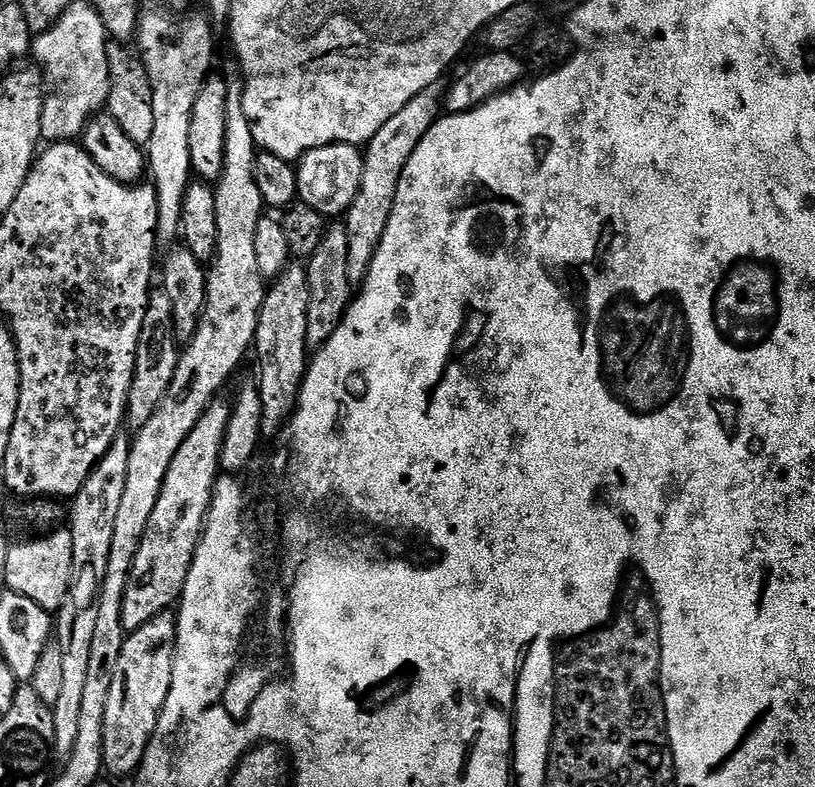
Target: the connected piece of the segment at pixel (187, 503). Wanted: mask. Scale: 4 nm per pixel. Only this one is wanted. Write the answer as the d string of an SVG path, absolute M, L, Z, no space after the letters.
M227 399L213 400L211 406L198 418L194 430L190 430L186 442L182 442L178 454L174 454L174 462L170 462L170 470L166 470L166 478L162 482L162 494L158 494L158 502L150 513L150 522L146 522L146 534L142 534L142 542L138 546L134 566L126 582L126 594L122 598L122 626L125 633L138 630L138 626L146 626L150 618L169 611L177 603L180 593L184 591L188 567L191 566L196 548L200 545L200 535L204 532L204 522L208 519L208 507L212 504L212 492L222 472L220 451L231 413Z

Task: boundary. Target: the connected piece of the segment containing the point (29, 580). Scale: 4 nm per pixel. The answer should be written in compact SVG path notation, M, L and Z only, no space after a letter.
M52 530L41 540L24 540L21 544L13 543L6 558L6 588L17 592L30 602L38 602L50 614L55 614L66 598L72 569L72 534L71 531Z

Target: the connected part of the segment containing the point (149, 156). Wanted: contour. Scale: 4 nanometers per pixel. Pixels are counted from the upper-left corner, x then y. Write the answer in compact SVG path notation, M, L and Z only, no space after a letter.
M172 10L155 11L141 11L138 41L154 90L154 134L150 134L150 142L146 146L146 168L158 202L156 239L161 245L168 246L175 241L172 239L180 236L182 202L194 180L190 162L190 114L194 112L194 98L198 98L198 90L202 90L213 71L214 29L204 14L184 16L188 14L177 14Z

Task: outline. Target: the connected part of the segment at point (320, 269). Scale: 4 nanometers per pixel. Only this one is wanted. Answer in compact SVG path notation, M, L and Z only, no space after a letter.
M336 222L325 227L324 235L318 248L306 260L308 269L308 289L310 290L310 307L306 310L306 342L309 349L315 350L328 341L330 334L338 330L344 320L348 305L354 299L354 285L346 271L346 254L348 253L348 230L343 223Z

